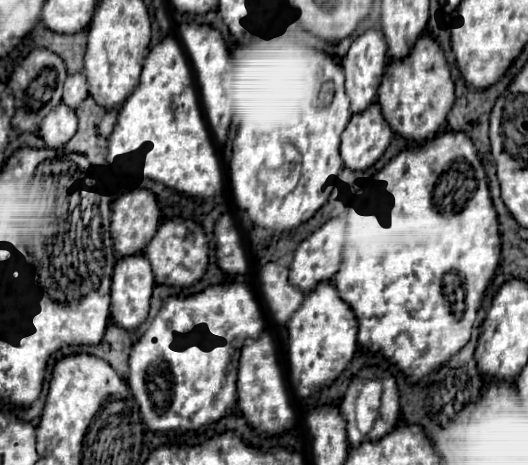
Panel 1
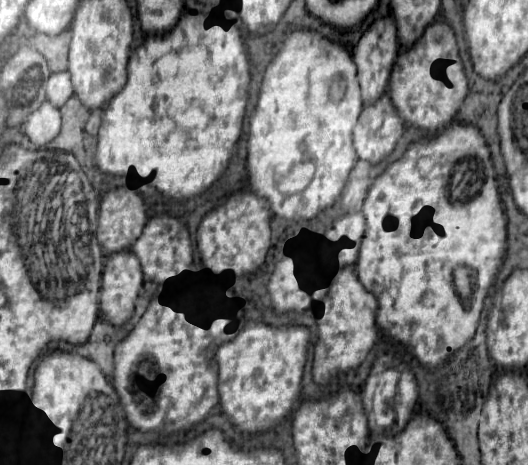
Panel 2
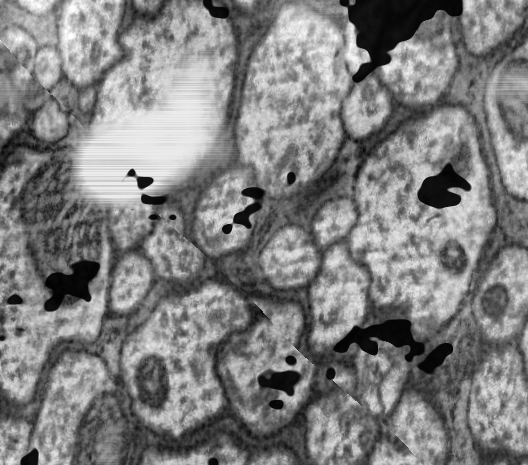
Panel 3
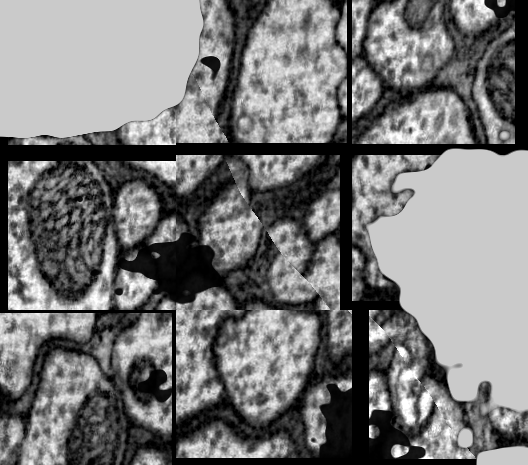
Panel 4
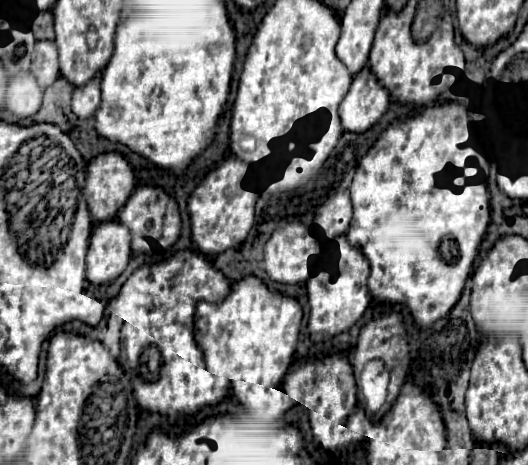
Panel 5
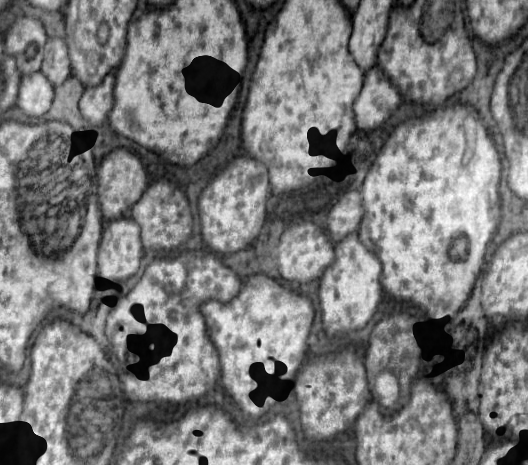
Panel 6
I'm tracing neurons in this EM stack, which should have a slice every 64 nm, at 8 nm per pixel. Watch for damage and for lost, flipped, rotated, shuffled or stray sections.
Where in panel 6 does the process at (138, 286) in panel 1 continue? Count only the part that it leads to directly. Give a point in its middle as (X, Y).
(119, 253)

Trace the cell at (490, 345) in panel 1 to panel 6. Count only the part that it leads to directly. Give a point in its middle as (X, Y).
(511, 287)

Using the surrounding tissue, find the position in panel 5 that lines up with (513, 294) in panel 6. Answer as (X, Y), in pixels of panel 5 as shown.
(501, 290)

